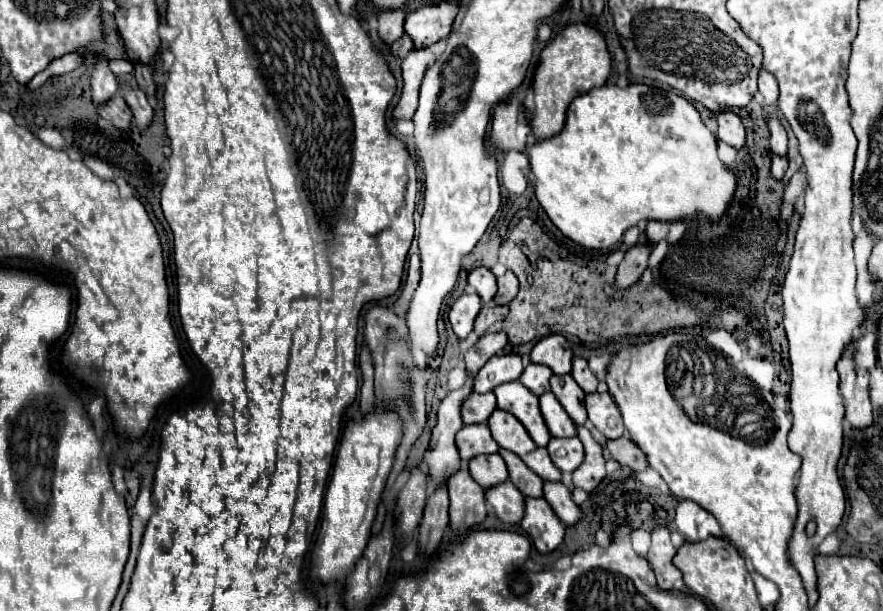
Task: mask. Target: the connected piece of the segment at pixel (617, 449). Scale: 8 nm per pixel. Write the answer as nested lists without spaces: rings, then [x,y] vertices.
[[[620,437],[616,441],[606,441],[606,449],[610,451],[612,459],[616,459],[624,467],[630,467],[636,473],[646,469],[646,465],[648,465],[646,455],[628,437]]]

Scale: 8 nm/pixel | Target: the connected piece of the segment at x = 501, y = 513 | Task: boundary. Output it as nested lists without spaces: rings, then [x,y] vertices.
[[[510,481],[486,489],[486,501],[496,509],[498,519],[504,523],[518,523],[522,519],[524,499],[526,497]]]

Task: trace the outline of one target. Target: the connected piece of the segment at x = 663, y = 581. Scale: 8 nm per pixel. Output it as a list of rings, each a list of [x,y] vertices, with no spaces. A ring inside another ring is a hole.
[[[654,529],[652,531],[652,545],[648,551],[648,563],[656,575],[658,587],[664,591],[674,589],[674,583],[682,579],[682,573],[674,567],[672,559],[676,555],[676,547],[670,541],[668,529]]]

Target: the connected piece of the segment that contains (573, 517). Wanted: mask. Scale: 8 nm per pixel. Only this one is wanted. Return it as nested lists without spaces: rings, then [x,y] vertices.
[[[544,483],[544,499],[566,525],[576,525],[582,519],[582,509],[572,501],[572,493],[564,483]]]

